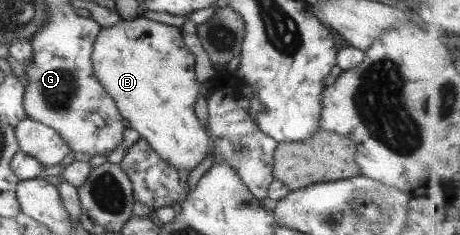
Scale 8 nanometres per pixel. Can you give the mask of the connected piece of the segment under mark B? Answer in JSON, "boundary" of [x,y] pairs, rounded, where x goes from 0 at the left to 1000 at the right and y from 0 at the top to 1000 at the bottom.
{"boundary":[[[311,68],[293,77],[291,85],[276,89],[265,81],[252,102],[237,115],[220,115],[213,145],[207,153],[200,213],[198,213],[198,285],[202,319],[209,340],[217,353],[217,366],[230,387],[230,400],[248,430],[261,498],[274,540],[287,545],[309,587],[337,655],[348,664],[348,677],[357,681],[365,706],[374,715],[400,719],[413,732],[430,694],[435,694],[448,660],[457,647],[457,596],[446,570],[441,540],[430,528],[422,489],[420,443],[430,409],[439,409],[443,421],[454,409],[454,357],[448,349],[430,357],[424,345],[424,247],[422,234],[404,204],[400,187],[391,123],[374,106],[361,106],[335,85],[322,85]]]}

